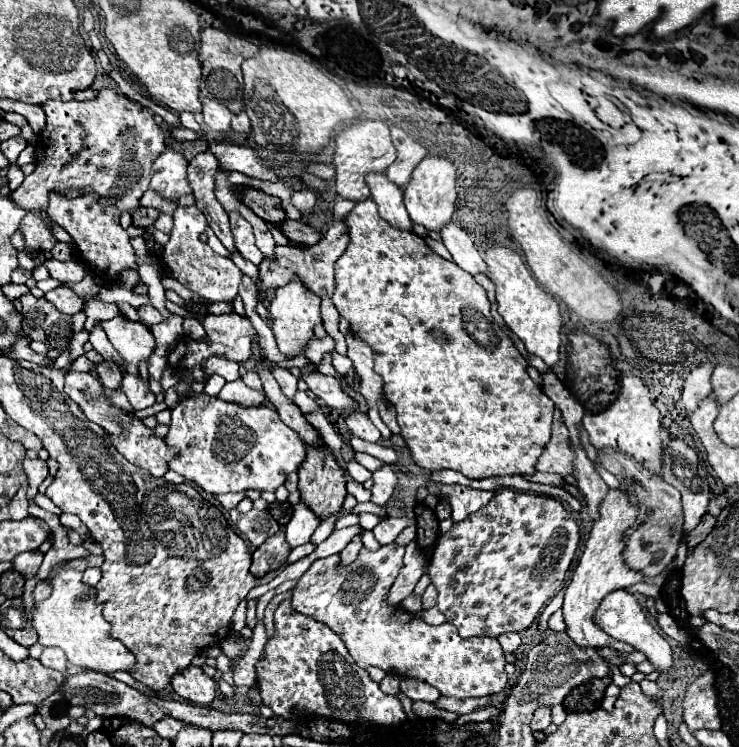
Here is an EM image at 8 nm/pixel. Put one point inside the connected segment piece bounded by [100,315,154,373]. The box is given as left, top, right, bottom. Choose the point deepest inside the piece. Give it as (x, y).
(133, 341)

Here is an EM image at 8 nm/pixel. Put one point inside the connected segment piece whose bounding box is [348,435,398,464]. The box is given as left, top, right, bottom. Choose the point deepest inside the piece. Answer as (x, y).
(387, 455)

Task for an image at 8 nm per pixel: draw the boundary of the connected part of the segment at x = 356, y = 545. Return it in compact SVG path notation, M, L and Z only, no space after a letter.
M354 535L352 541L338 553L340 555L340 563L350 563L352 559L356 559L358 551L362 549L362 543L360 543L360 535Z

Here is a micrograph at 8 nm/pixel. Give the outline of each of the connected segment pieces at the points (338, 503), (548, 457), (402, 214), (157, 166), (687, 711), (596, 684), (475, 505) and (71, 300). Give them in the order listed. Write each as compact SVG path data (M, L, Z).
M326 443L320 445L308 445L306 447L306 459L298 467L298 491L302 495L302 501L322 519L338 513L342 509L342 501L346 497L346 475L344 469L338 465L334 453L328 449Z
M554 409L554 429L544 453L536 463L538 471L550 471L558 475L572 473L572 449L568 447L568 429L562 421L560 409Z
M368 173L366 185L370 189L370 197L378 205L380 217L398 229L410 231L412 221L402 203L402 189L398 185L394 185L392 181L388 181L388 177L384 173Z
M166 147L152 163L152 181L150 187L158 191L166 199L178 199L190 193L190 185L186 179L186 157L172 147Z
M714 671L702 673L688 689L682 701L684 723L690 731L696 729L720 729L720 715L716 705Z
M604 677L604 679L592 679L588 683L574 687L572 693L566 695L564 699L566 711L594 711L596 707L600 707L604 689L610 683L612 683L612 677Z
M432 483L430 493L452 503L452 521L454 523L458 523L460 519L466 519L470 513L478 511L494 497L492 491L480 491L480 489L460 487L460 485L440 485L440 483Z
M60 285L52 291L48 291L44 295L50 303L56 305L58 311L62 313L68 313L68 315L74 315L78 311L82 311L82 303L80 303L80 295L76 295L72 289L68 289L66 285Z

